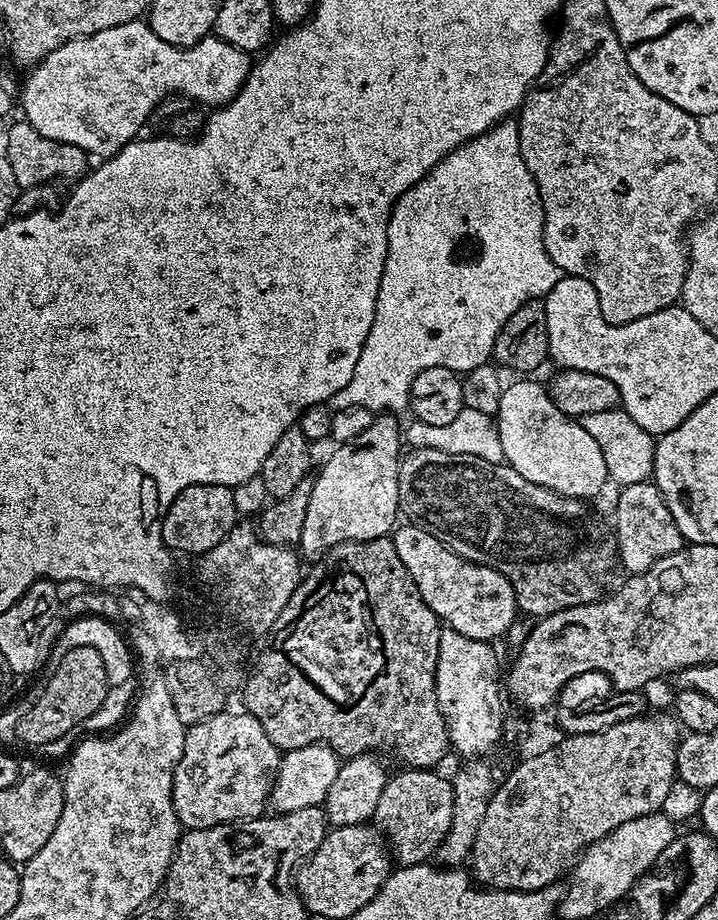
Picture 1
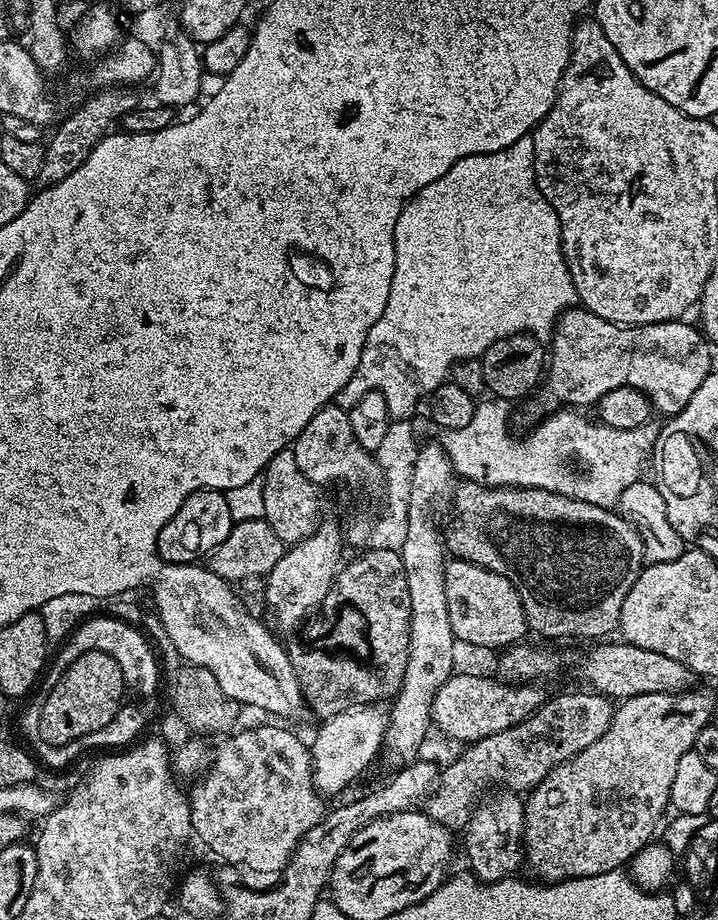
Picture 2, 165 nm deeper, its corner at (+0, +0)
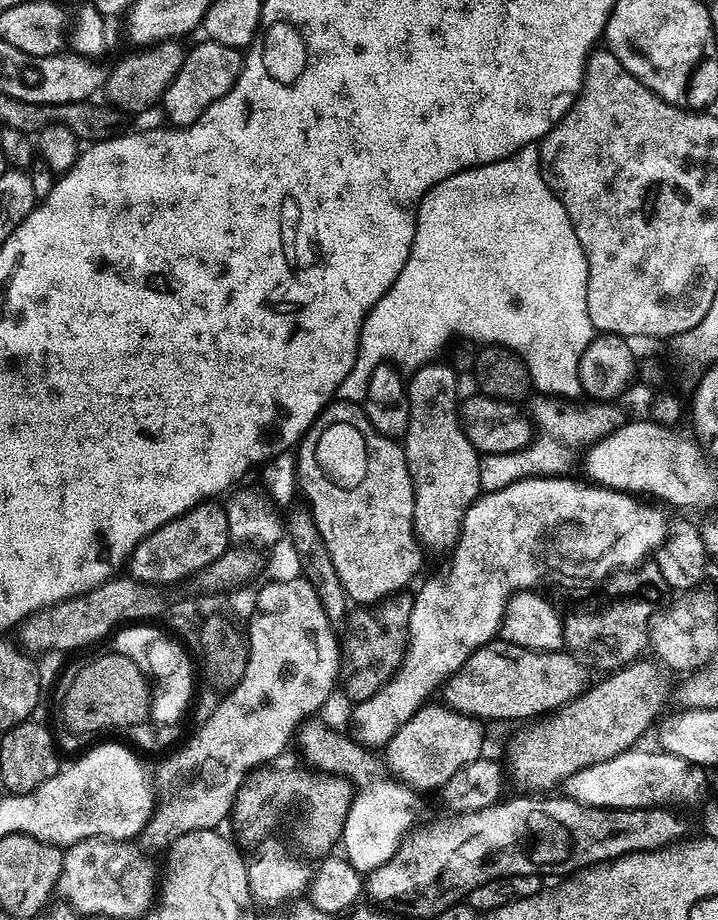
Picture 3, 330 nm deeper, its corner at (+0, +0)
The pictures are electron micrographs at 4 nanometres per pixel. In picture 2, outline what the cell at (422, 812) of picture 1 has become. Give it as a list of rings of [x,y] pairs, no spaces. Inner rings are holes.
[[[583,690],[584,692],[564,692],[561,696],[545,699],[544,703],[526,717],[522,722],[502,730],[498,734],[490,734],[481,740],[473,740],[467,745],[468,748],[453,764],[448,764],[438,776],[438,783],[432,789],[427,801],[426,811],[428,817],[453,830],[460,830],[471,820],[473,809],[477,807],[480,799],[480,787],[487,780],[500,780],[504,776],[505,789],[516,794],[524,794],[536,787],[558,766],[562,766],[567,760],[573,760],[579,752],[586,750],[588,746],[598,742],[602,734],[612,722],[614,704],[607,696],[598,692]]]

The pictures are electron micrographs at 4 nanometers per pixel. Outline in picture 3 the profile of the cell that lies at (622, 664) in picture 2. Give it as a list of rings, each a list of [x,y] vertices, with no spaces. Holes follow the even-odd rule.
[[[497,638],[491,640],[489,644],[482,645],[478,650],[474,650],[474,654],[470,654],[470,658],[462,662],[462,666],[448,679],[448,683],[443,685],[442,700],[456,712],[461,712],[464,716],[475,716],[481,722],[487,722],[487,720],[528,722],[533,718],[556,711],[576,696],[581,696],[585,688],[589,687],[588,672],[579,659],[583,660],[579,655],[568,650],[539,652],[522,646],[514,646],[510,642]]]

